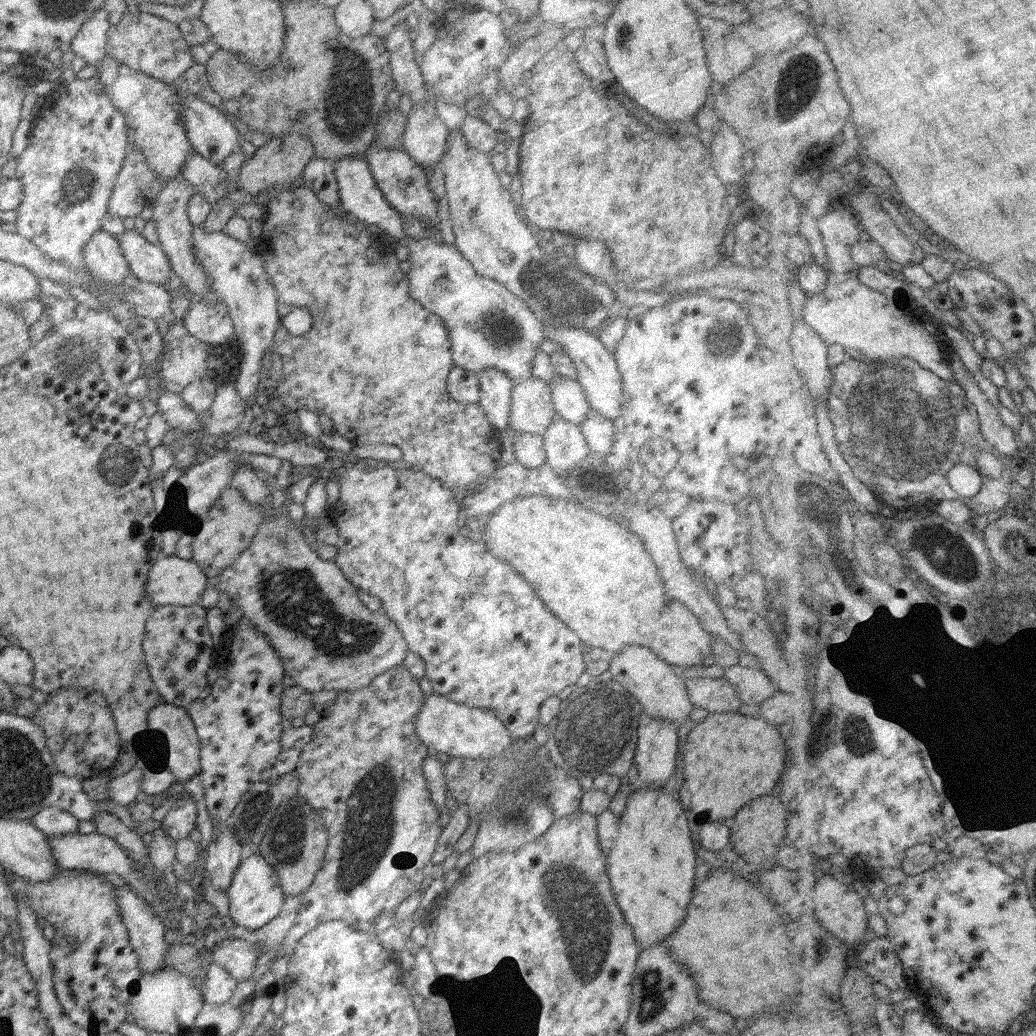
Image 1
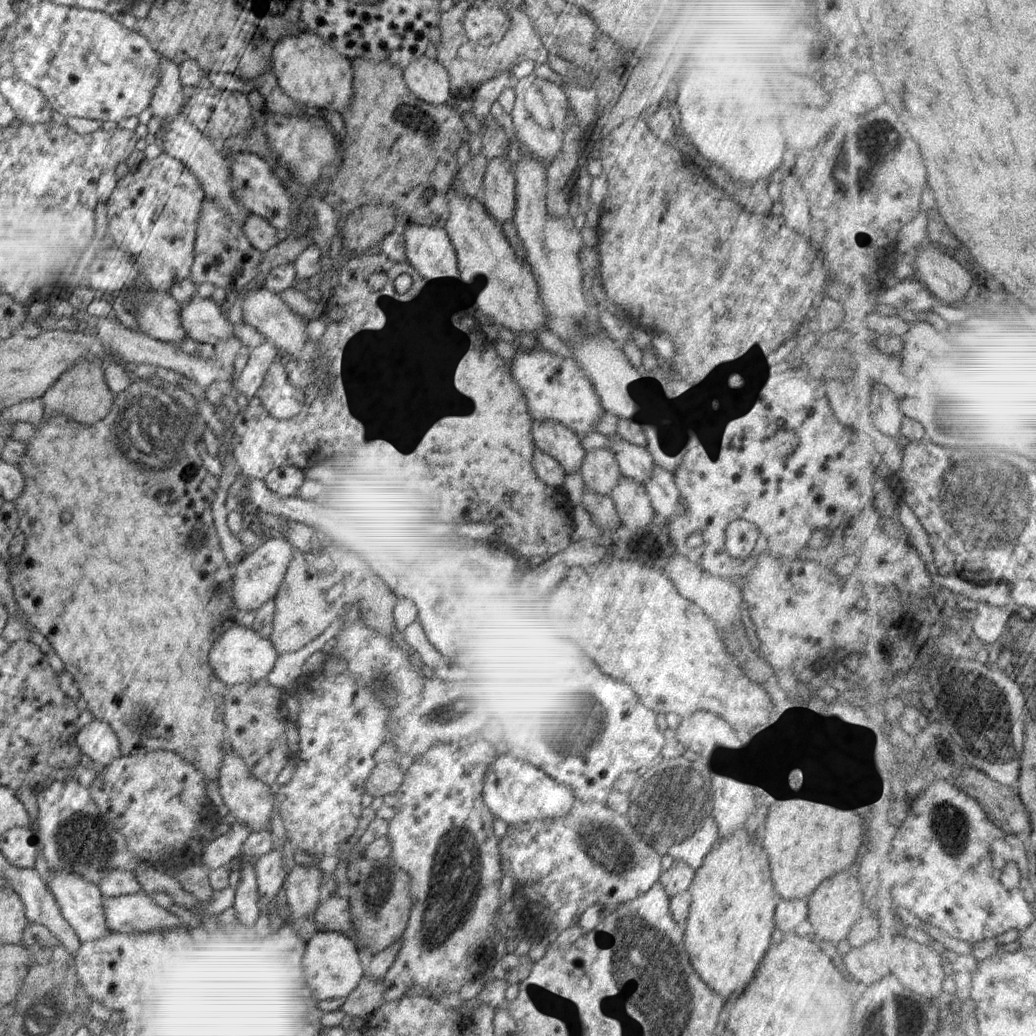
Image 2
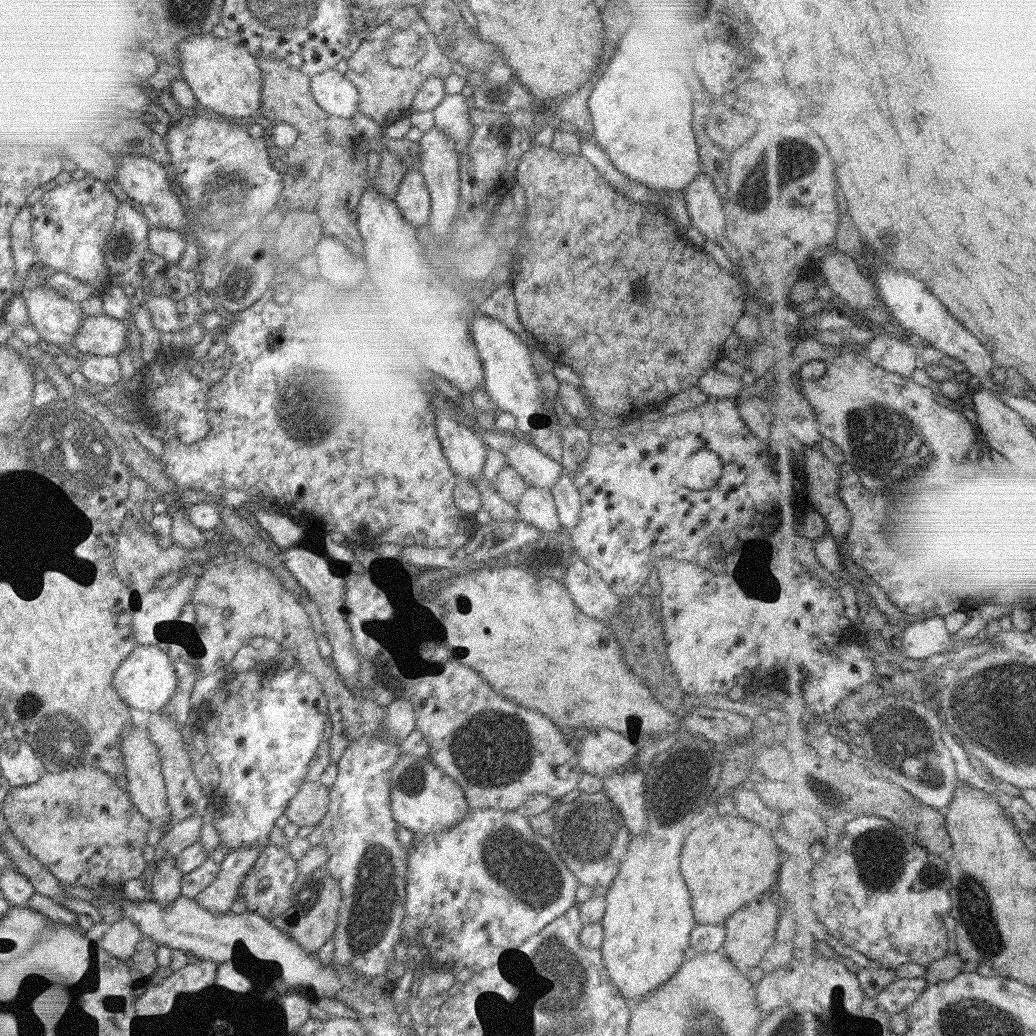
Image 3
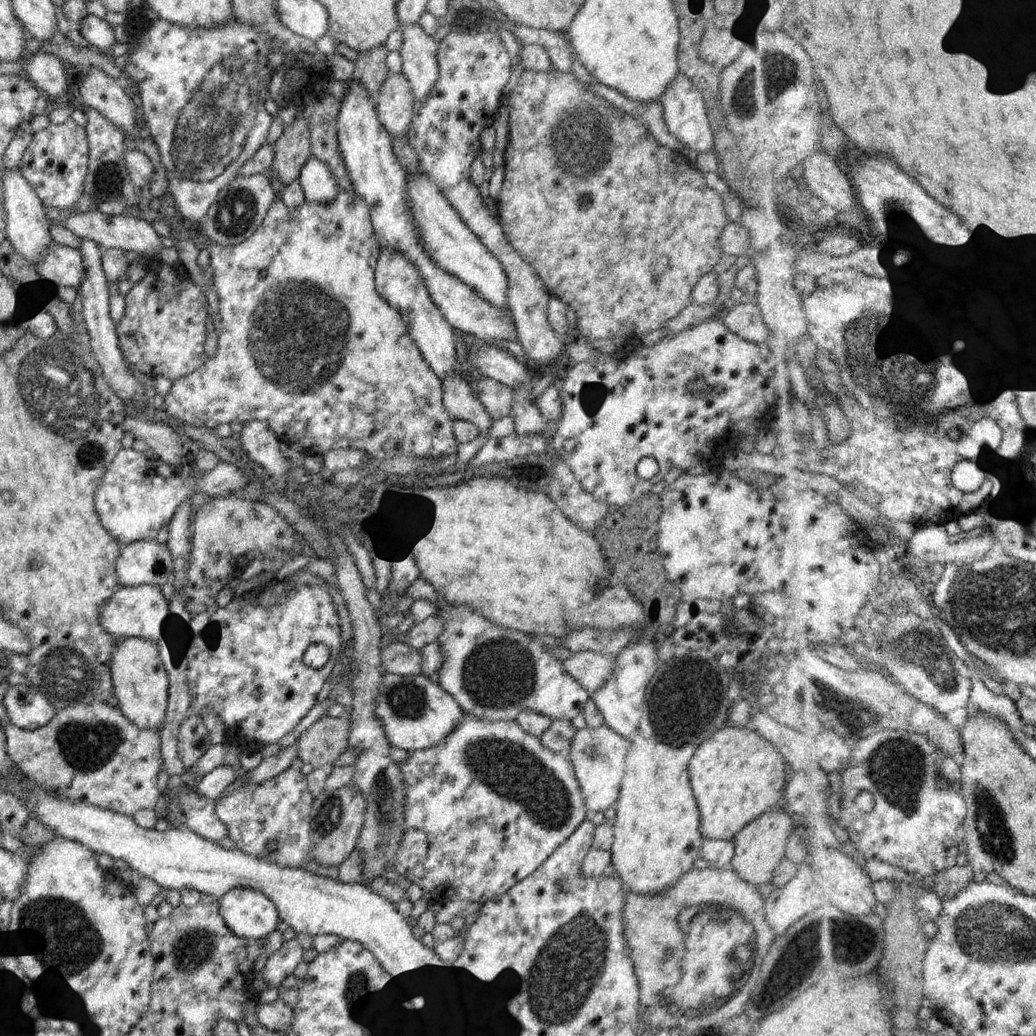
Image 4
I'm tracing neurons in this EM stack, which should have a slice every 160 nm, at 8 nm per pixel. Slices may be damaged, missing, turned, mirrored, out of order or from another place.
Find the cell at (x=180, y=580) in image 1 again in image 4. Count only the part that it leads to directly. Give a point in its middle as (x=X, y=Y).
(x=136, y=611)

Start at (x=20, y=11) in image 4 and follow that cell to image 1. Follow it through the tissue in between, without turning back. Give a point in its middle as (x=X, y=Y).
(x=91, y=42)

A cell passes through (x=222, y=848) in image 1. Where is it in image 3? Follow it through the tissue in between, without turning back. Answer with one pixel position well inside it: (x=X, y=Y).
(x=219, y=897)

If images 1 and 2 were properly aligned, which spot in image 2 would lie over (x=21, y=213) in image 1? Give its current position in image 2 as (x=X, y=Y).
(x=103, y=290)

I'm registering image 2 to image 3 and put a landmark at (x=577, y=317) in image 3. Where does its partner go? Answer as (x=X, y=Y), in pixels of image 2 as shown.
(x=655, y=293)

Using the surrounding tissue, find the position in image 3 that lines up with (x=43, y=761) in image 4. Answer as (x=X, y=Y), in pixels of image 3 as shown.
(x=33, y=821)

